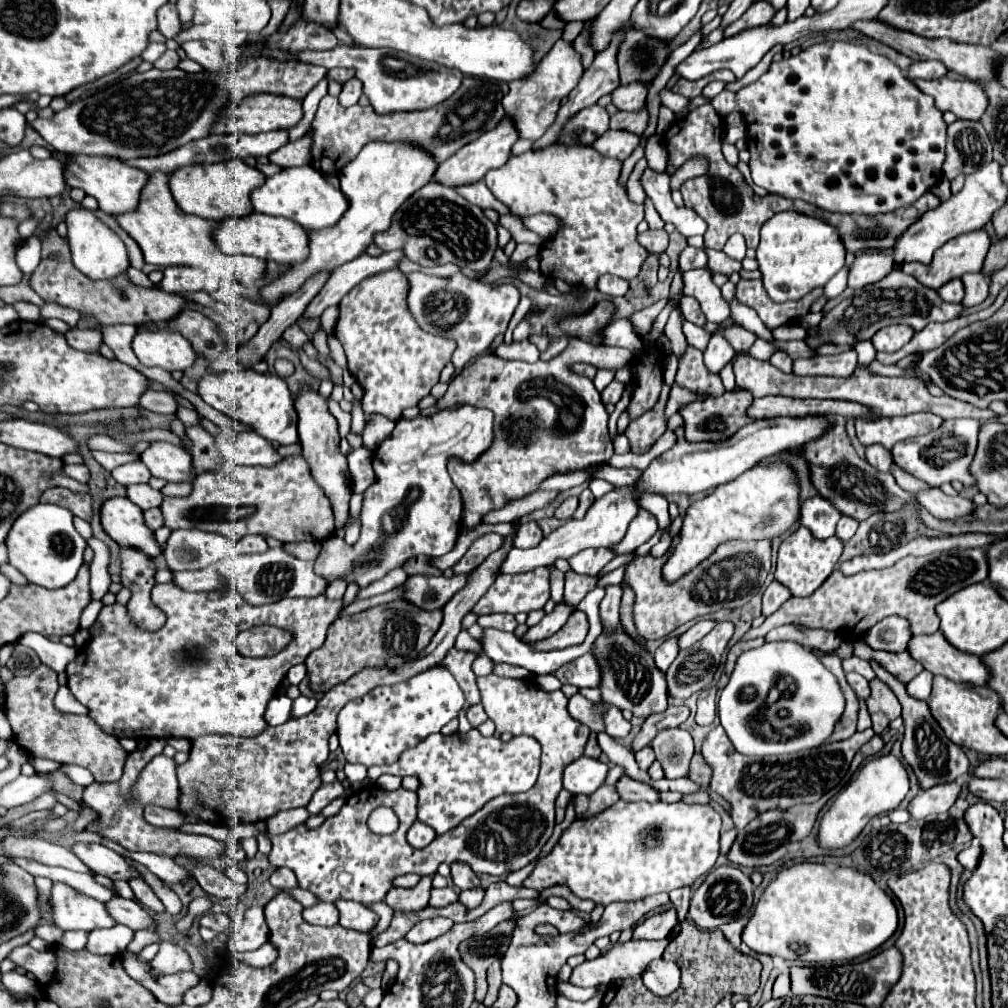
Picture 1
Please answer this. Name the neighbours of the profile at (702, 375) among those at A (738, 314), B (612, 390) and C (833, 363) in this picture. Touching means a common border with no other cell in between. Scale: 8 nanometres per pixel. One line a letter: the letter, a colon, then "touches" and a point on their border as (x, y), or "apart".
A: apart
B: apart
C: apart

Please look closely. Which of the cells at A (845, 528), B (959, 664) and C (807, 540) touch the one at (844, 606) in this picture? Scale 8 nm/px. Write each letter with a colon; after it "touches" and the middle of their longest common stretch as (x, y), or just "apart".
A: apart
B: touches (926, 633)
C: touches (818, 587)

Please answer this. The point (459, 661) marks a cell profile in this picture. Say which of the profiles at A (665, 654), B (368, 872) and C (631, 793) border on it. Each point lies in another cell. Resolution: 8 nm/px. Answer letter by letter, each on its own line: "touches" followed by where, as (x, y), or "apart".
A: apart
B: touches (478, 689)
C: apart

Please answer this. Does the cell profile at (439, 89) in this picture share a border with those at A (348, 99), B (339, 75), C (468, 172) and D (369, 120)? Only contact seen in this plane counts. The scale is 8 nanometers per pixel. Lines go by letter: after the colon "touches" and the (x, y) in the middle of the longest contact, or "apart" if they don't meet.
A: touches (360, 82)
B: touches (343, 67)
C: apart
D: touches (417, 109)

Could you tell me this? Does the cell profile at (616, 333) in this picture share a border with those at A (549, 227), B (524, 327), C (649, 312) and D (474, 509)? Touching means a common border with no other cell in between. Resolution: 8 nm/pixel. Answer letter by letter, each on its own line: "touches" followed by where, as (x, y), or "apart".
A: apart
B: apart
C: touches (633, 329)
D: touches (619, 346)

